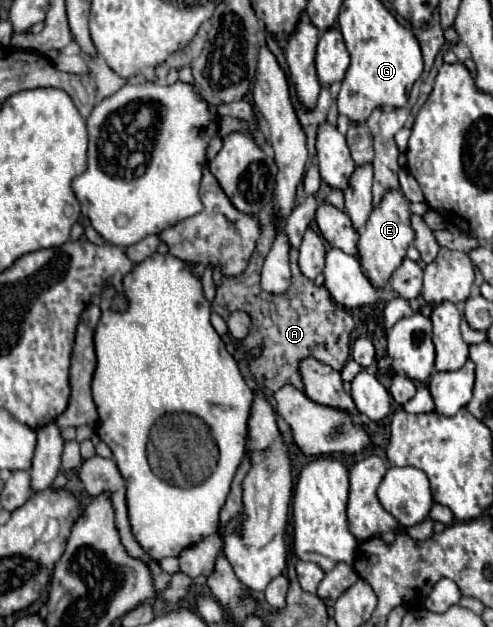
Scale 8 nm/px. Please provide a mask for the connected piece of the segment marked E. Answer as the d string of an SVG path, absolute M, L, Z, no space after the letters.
M390 189L382 197L380 205L372 209L366 225L360 229L360 241L358 241L358 249L360 249L360 257L362 257L360 263L362 263L366 277L370 279L370 283L374 287L384 287L390 281L394 269L406 257L406 249L414 243L410 215L412 213L410 213L408 199L398 189Z

